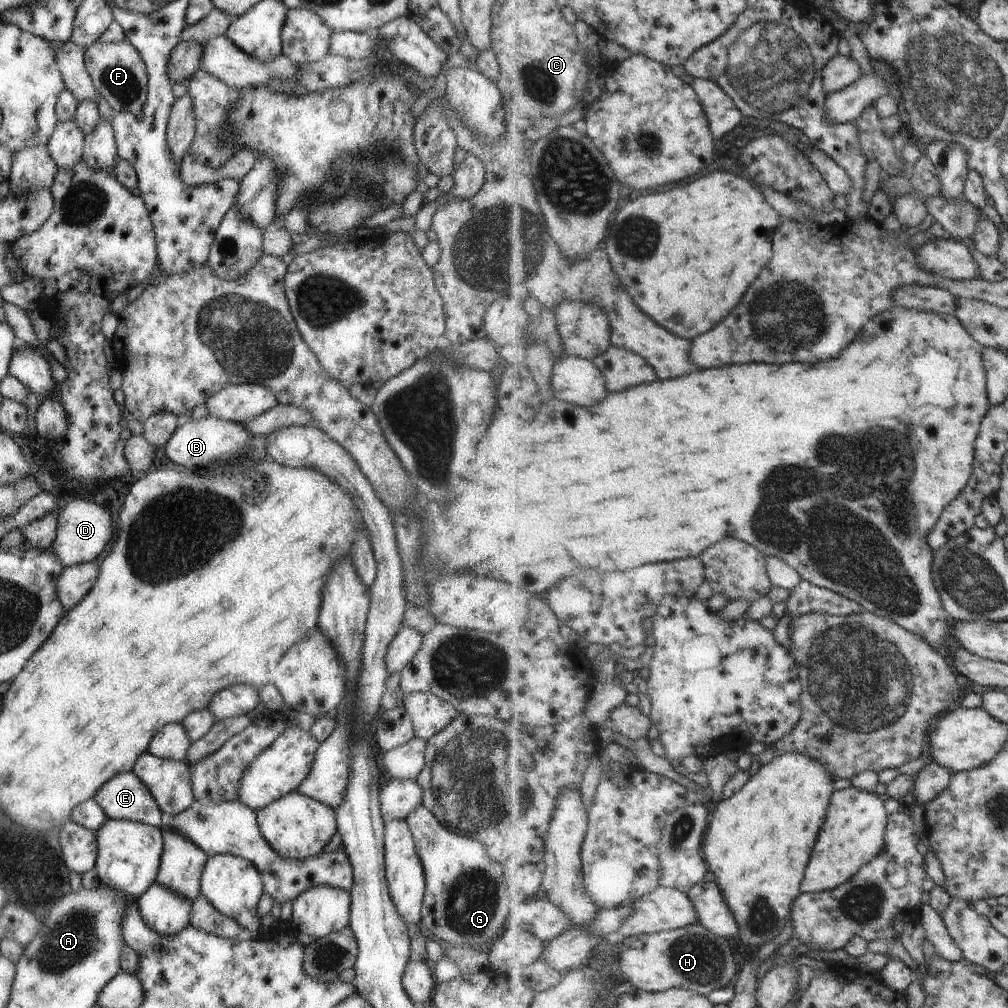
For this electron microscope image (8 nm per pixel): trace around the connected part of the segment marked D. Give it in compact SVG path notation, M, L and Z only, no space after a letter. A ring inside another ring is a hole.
M74 496L57 517L56 535L49 551L53 551L63 566L70 567L100 559L107 549L109 540L111 540L111 516L105 508L101 508L99 498L85 502L83 498Z

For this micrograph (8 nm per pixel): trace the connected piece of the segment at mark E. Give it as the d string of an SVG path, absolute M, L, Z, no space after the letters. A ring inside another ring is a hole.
M131 771L112 776L97 789L92 799L102 808L107 819L129 819L154 827L160 826L160 808L147 787Z

